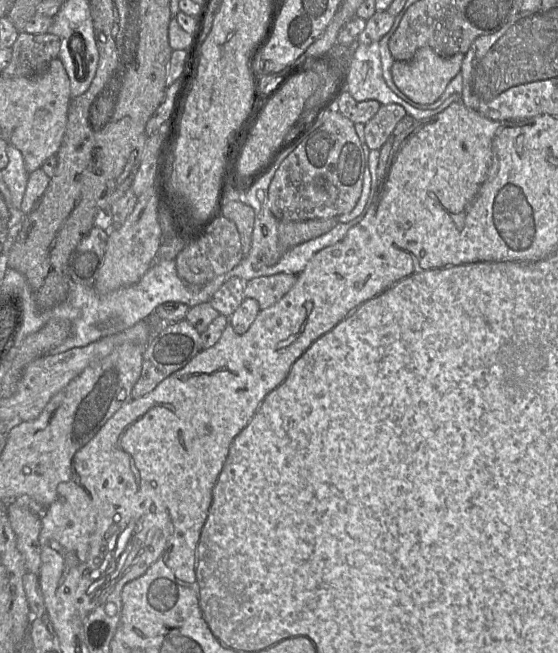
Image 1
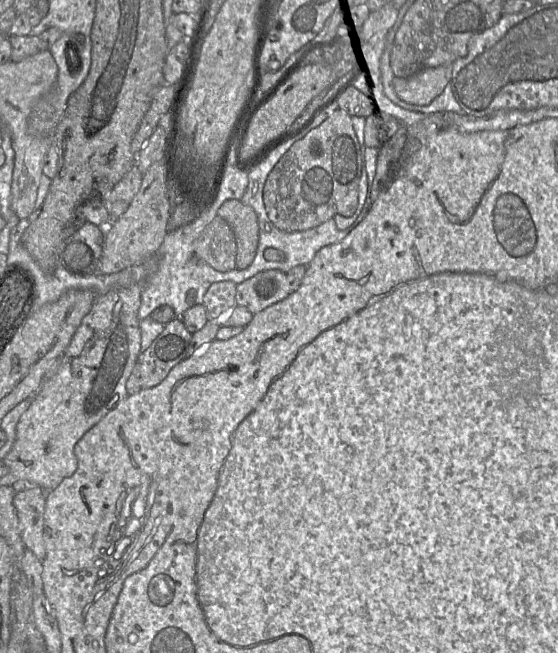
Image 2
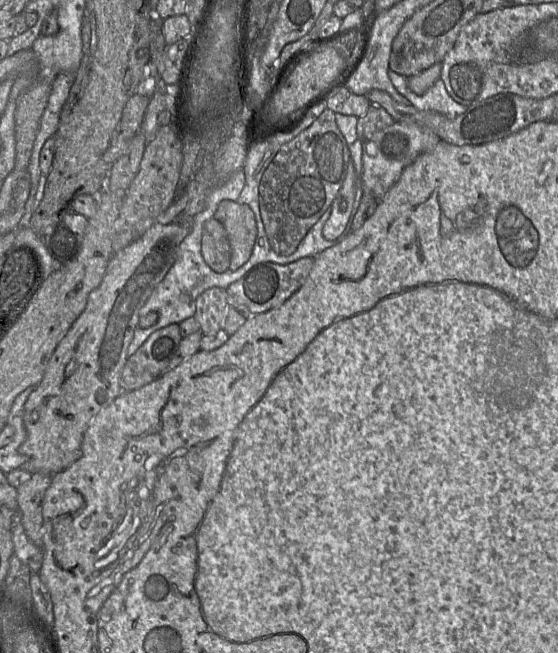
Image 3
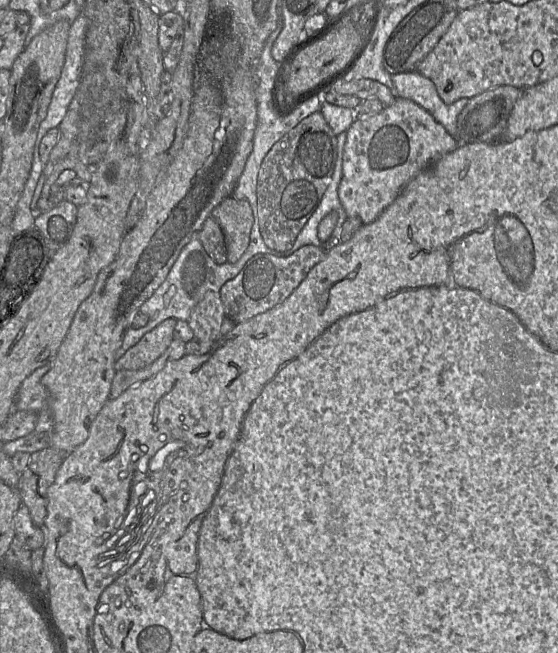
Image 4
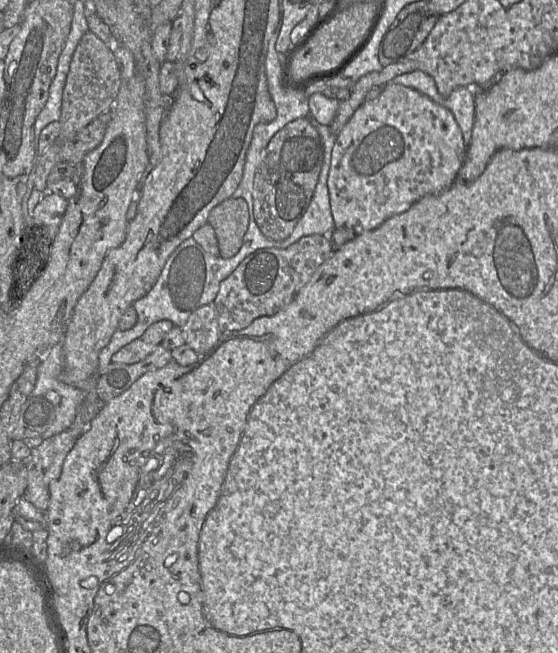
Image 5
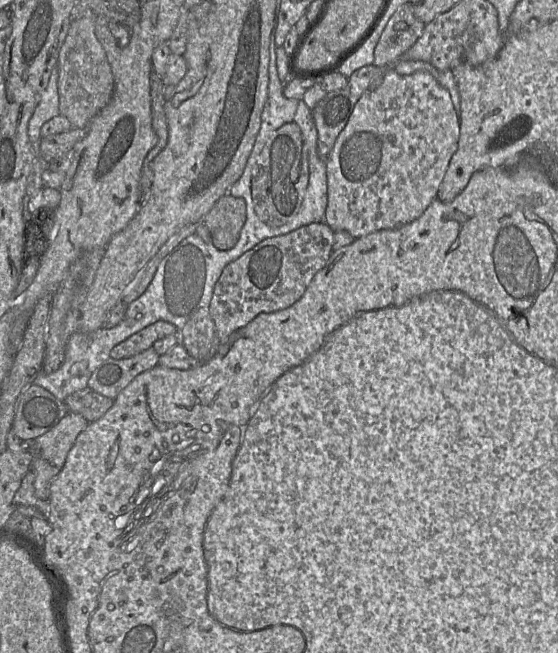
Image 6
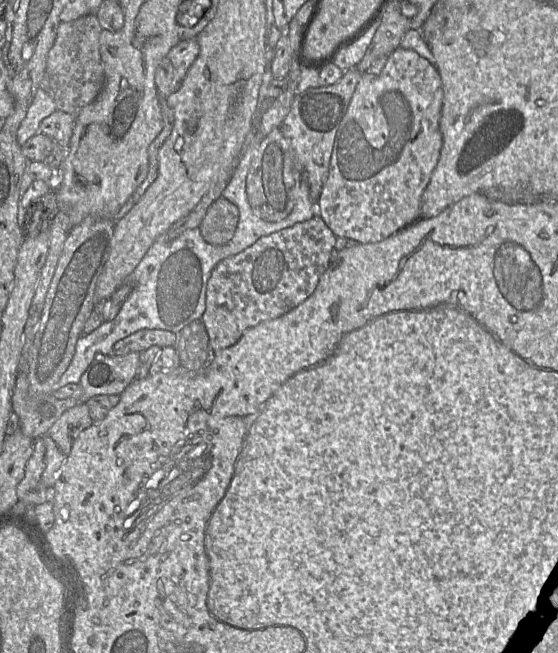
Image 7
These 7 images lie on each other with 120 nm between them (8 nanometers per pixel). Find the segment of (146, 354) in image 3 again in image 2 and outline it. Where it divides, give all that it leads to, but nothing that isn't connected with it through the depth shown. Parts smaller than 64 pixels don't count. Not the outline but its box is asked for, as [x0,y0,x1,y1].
[126,317,191,395]

